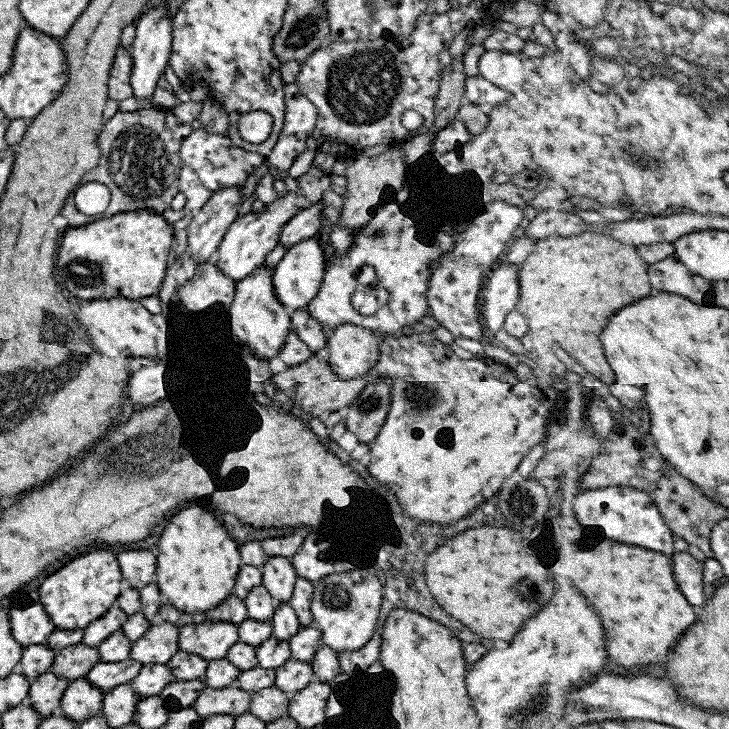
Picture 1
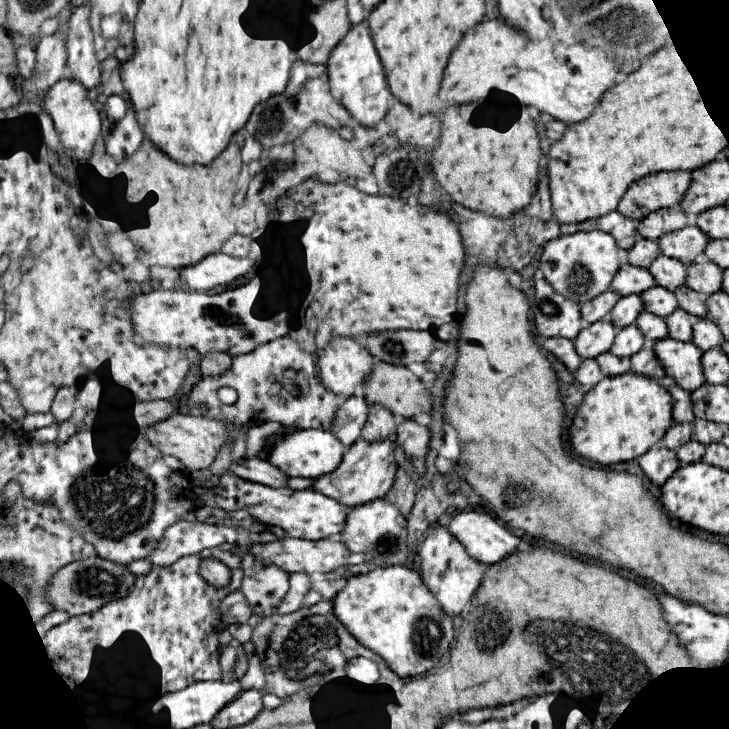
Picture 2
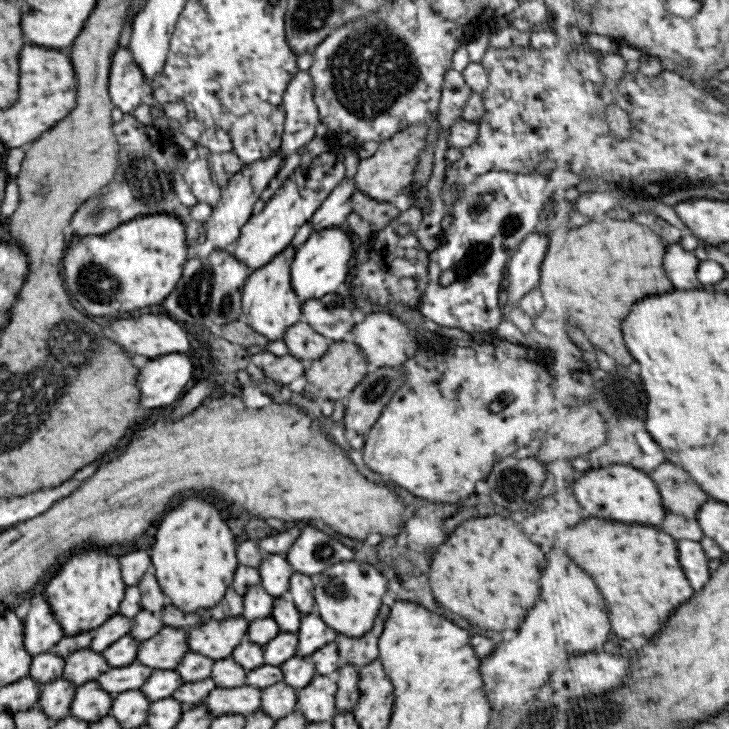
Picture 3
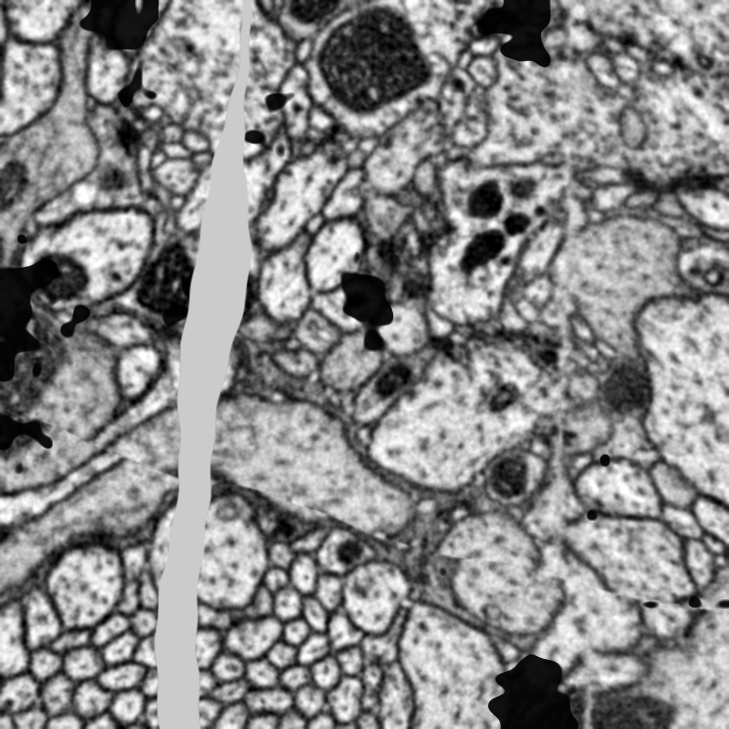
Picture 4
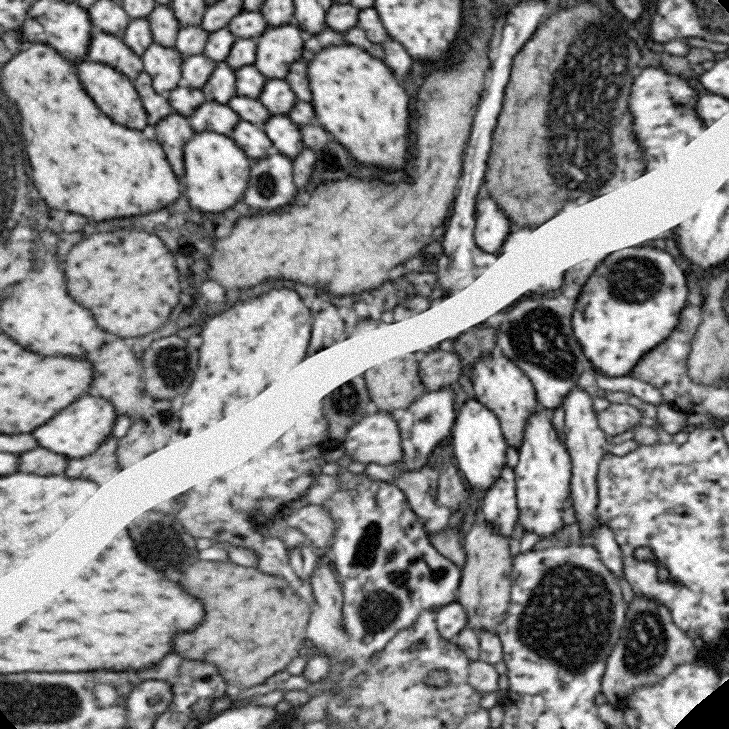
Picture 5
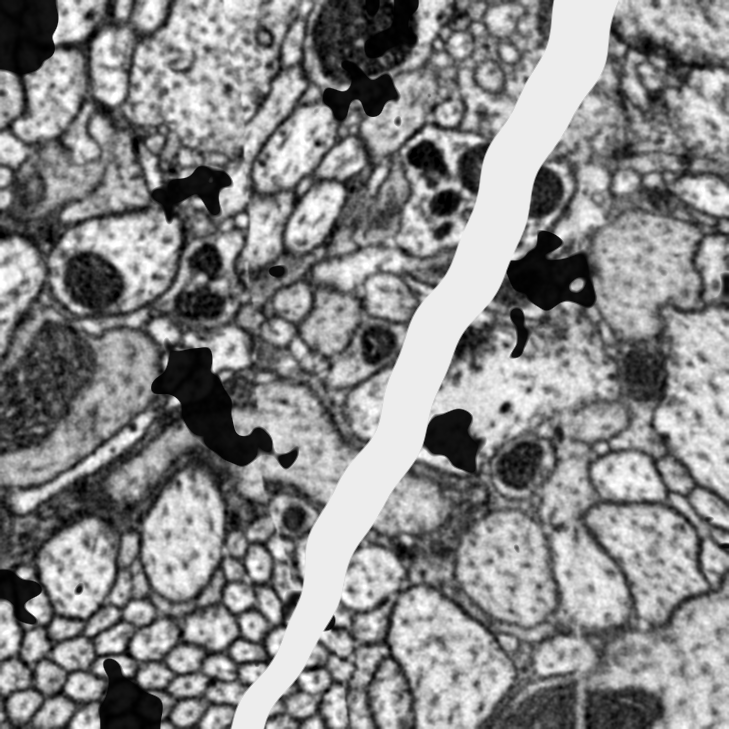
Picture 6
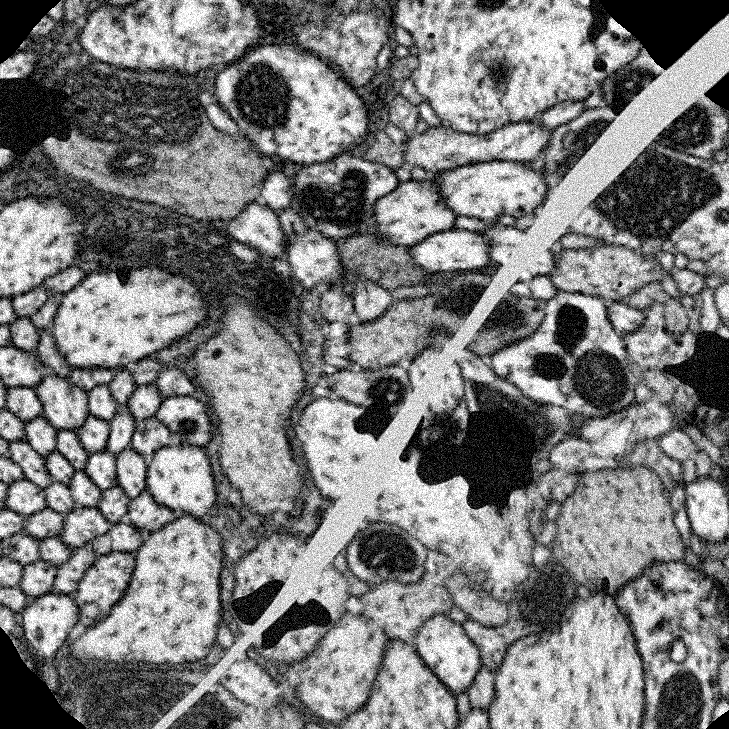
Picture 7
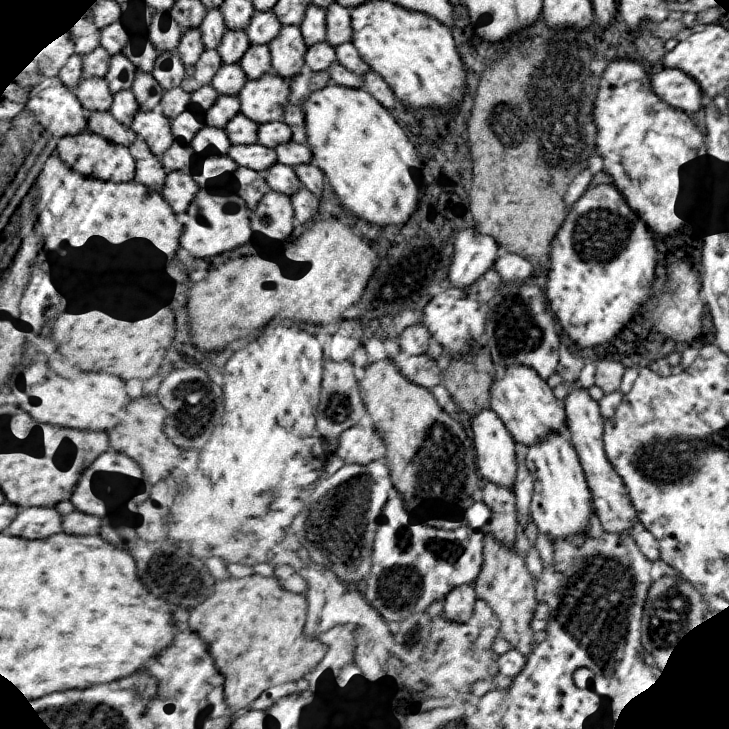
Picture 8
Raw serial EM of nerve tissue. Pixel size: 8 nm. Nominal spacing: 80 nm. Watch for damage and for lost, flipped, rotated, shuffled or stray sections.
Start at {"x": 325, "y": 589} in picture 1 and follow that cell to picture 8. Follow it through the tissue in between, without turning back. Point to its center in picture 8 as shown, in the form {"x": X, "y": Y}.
{"x": 218, "y": 219}

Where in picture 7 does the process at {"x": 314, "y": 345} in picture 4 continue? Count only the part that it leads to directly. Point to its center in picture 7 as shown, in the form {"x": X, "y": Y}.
{"x": 370, "y": 300}

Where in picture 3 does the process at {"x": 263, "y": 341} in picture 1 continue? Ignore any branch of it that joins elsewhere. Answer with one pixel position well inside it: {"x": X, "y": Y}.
{"x": 270, "y": 305}

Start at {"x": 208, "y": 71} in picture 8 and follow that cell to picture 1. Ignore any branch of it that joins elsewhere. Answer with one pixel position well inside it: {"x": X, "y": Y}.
{"x": 234, "y": 701}

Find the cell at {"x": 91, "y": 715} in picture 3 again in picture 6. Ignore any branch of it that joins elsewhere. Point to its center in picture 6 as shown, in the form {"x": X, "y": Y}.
{"x": 81, "y": 686}

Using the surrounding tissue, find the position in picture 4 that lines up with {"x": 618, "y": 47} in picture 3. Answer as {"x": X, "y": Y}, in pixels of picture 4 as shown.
{"x": 630, "y": 45}

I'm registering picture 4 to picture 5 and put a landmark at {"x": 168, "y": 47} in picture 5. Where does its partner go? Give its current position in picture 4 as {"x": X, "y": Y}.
{"x": 331, "y": 706}

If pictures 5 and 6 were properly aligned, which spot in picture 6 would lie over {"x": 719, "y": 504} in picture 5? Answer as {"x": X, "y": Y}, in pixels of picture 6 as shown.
{"x": 180, "y": 48}

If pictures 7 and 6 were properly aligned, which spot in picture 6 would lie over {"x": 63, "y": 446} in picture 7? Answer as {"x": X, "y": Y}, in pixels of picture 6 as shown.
{"x": 243, "y": 653}

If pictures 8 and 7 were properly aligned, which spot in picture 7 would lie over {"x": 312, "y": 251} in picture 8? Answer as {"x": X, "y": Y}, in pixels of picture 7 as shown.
{"x": 230, "y": 384}

